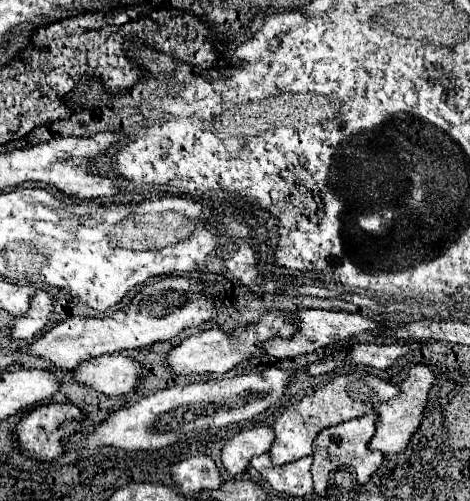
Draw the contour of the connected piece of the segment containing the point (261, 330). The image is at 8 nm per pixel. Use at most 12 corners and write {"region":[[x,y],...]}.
{"region":[[287,312],[253,326],[205,330],[175,346],[165,368],[175,376],[221,376],[261,356],[271,336],[293,336]]}

